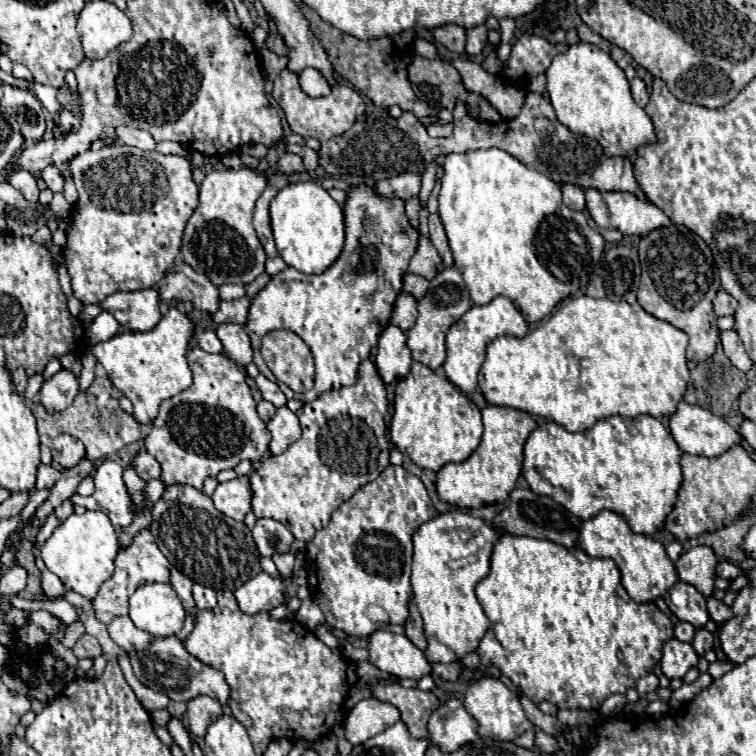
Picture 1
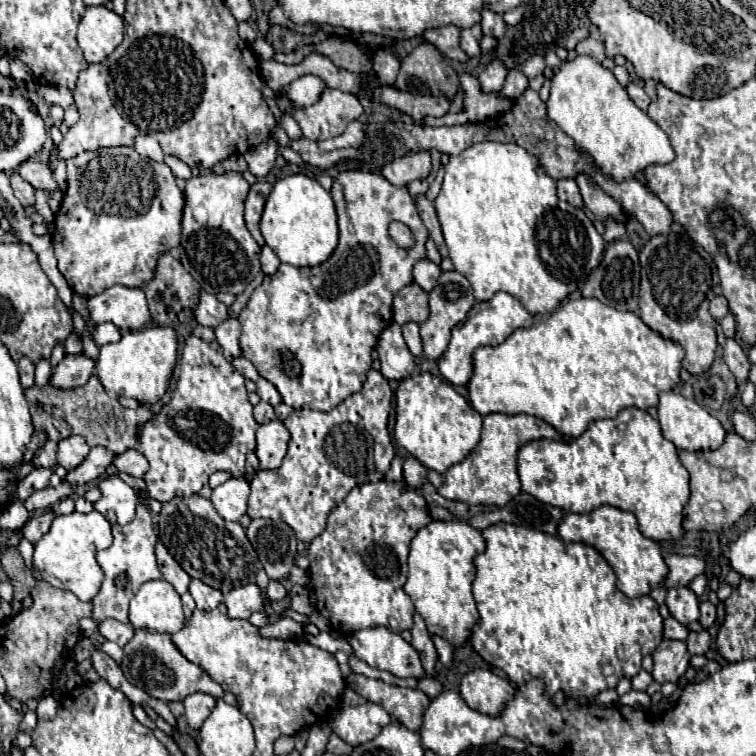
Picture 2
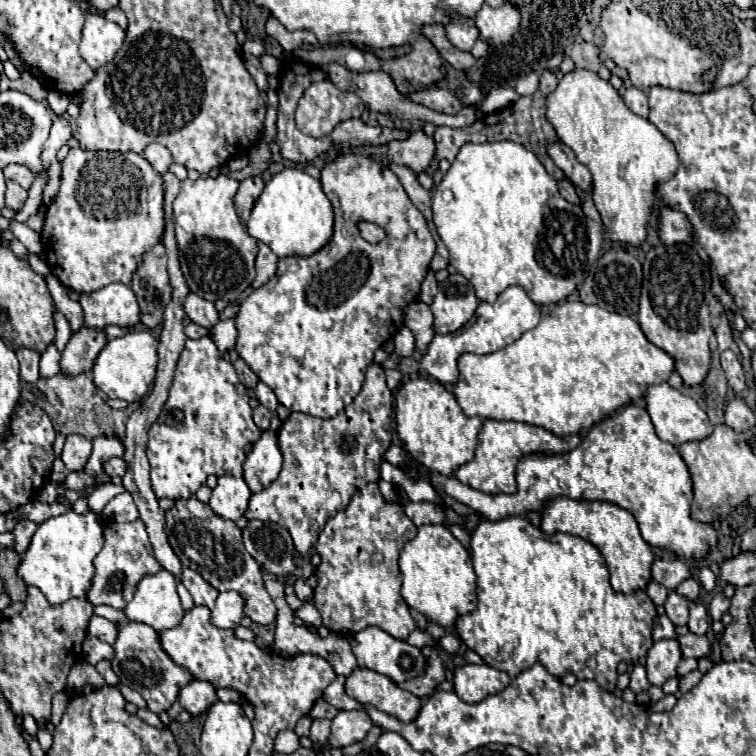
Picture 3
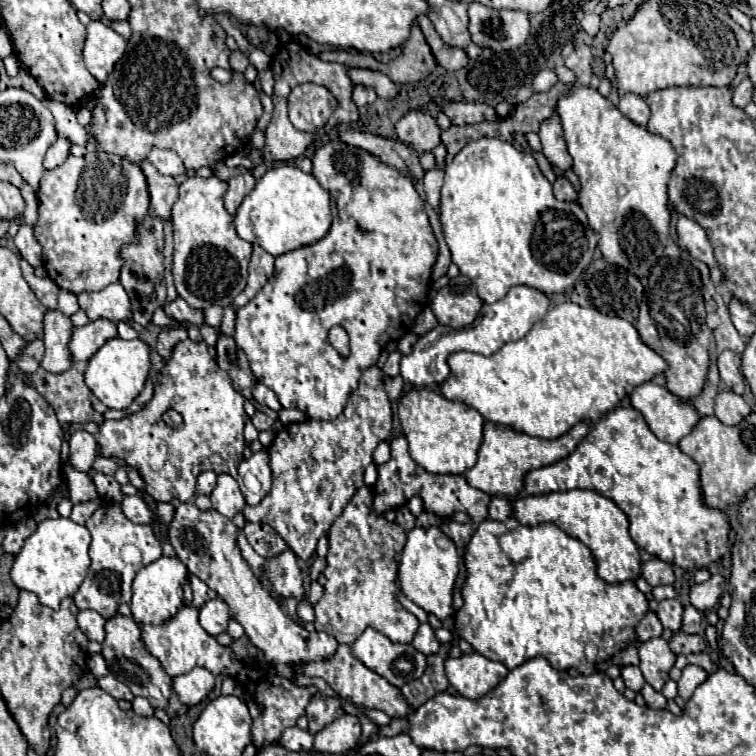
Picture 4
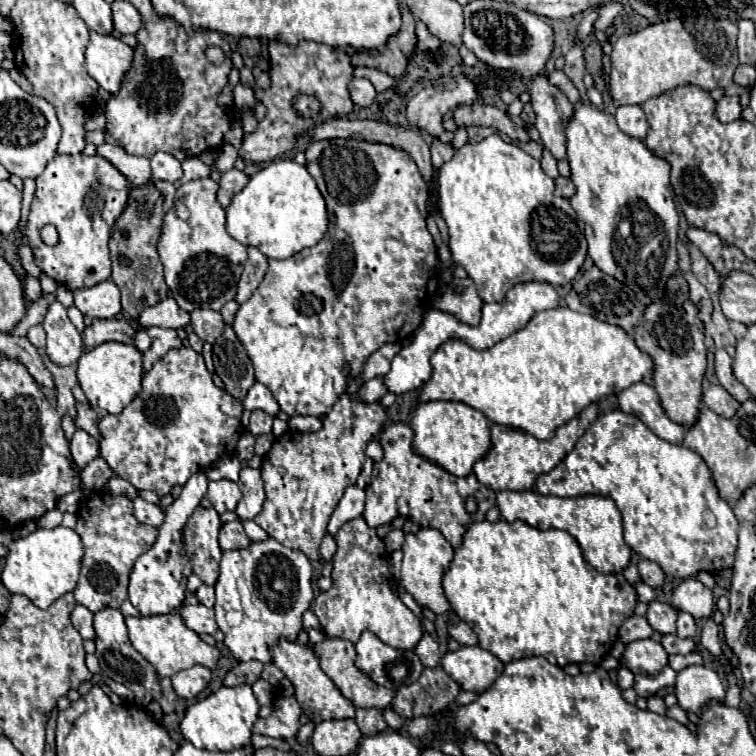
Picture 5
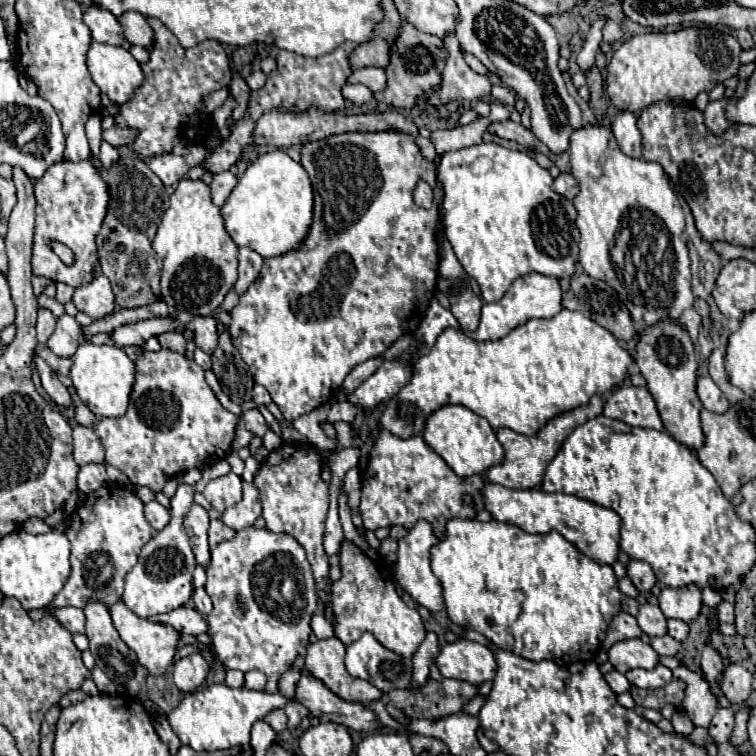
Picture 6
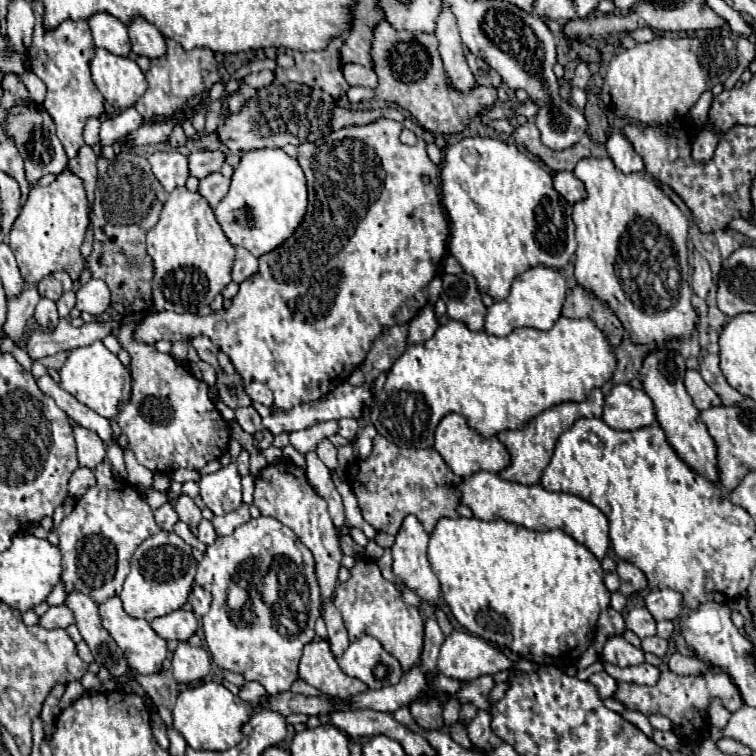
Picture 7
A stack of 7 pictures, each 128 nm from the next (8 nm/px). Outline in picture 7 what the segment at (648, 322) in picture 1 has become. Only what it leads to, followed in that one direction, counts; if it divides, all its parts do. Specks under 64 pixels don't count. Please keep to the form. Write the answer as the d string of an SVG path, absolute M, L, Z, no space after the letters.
M560 316L550 330L516 328L508 336L498 338L486 332L472 332L462 322L450 320L424 344L408 346L406 352L392 364L380 400L370 408L370 422L378 434L400 448L432 448L438 422L450 414L462 414L470 428L482 436L494 436L502 430L520 430L540 412L562 402L584 402L594 388L602 388L616 370L616 354L606 340L606 334L592 318L572 320Z

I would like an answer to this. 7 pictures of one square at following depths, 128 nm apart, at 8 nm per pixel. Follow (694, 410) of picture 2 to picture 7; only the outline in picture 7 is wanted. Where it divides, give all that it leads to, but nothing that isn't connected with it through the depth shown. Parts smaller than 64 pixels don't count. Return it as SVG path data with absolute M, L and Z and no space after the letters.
M620 384L606 396L602 420L614 430L638 430L652 426L656 422L654 404L644 390Z

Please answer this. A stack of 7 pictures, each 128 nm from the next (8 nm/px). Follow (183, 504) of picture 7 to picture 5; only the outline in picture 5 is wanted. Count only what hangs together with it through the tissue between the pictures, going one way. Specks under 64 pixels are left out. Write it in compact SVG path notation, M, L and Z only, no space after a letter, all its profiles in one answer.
M198 506L184 526L184 550L190 558L194 574L204 582L214 586L216 576L220 574L218 562L222 556L218 544L218 532L222 520L214 508L204 510Z

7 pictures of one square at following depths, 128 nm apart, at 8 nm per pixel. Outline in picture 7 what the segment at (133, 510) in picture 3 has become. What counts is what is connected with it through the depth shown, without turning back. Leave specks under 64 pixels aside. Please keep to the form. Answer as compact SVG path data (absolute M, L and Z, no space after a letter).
M166 502L166 504L160 506L158 510L154 510L154 520L156 520L156 524L158 524L160 530L172 532L174 524L178 522L178 516L176 516L176 510Z

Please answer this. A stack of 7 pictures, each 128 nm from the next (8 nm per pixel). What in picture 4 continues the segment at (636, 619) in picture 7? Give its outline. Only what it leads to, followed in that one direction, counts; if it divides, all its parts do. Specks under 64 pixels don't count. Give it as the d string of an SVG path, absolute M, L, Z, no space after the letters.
M662 600L658 610L656 610L660 622L664 628L668 630L674 630L678 632L680 626L682 626L682 614L684 614L684 608L678 600Z

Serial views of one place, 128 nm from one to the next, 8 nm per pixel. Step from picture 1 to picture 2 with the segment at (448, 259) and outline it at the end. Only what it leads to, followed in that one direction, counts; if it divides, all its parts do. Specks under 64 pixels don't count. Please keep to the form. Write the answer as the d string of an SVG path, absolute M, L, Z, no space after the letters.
M418 196L416 198L416 208L418 208L418 214L420 214L424 226L428 228L428 234L436 242L438 252L442 254L442 258L448 258L448 250L446 250L446 244L444 244L444 236L442 236L442 230L440 230L440 222L436 218L434 204L430 200L426 200L426 196Z

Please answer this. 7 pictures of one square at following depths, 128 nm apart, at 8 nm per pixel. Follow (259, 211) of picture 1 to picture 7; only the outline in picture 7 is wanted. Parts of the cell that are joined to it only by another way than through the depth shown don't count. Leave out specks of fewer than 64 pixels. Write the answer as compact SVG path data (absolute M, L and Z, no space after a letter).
M214 172L214 174L206 176L204 180L200 180L198 192L208 200L208 204L212 208L216 208L216 204L226 196L228 188L230 188L230 180L224 178L220 172Z

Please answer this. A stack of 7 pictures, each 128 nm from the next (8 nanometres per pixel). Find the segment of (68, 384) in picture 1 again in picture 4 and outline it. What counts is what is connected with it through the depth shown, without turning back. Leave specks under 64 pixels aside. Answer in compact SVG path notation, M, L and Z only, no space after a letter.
M110 320L88 322L86 326L72 330L72 340L68 342L72 362L88 362L98 352L98 348L116 334L116 324Z

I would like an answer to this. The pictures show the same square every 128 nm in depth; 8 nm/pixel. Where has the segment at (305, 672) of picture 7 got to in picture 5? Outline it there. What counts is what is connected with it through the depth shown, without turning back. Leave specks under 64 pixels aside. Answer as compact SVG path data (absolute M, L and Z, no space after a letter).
M326 638L322 644L314 646L316 654L320 656L320 668L332 678L332 682L338 686L338 690L358 708L378 708L384 710L388 706L392 706L392 696L394 692L378 686L376 682L372 682L368 676L364 676L364 672L360 672L354 664L356 660L356 650L354 644L348 640L340 640L340 638Z

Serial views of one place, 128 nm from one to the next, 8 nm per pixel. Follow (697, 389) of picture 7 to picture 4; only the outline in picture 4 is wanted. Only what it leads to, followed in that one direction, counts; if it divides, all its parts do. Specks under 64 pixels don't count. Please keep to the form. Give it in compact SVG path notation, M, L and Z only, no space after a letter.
M720 392L716 396L716 418L728 426L740 424L750 414L750 406L744 402L742 396L734 392Z

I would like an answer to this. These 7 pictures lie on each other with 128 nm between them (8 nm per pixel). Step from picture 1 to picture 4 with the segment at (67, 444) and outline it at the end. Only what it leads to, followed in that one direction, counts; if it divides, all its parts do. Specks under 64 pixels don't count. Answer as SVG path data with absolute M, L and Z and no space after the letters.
M78 430L70 436L68 444L70 444L68 464L76 470L88 472L92 468L94 458L96 458L96 440L94 440L94 436L88 434L86 430Z

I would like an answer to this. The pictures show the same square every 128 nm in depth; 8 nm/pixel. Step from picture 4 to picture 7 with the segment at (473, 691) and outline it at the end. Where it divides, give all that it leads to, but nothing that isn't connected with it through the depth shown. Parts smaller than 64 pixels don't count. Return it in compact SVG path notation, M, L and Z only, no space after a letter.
M458 630L444 638L438 656L438 672L462 682L508 670L508 666L512 666L512 660L498 648L478 636Z

